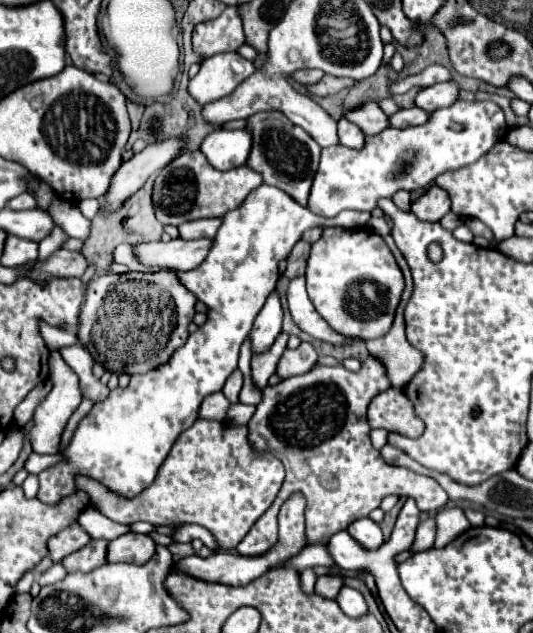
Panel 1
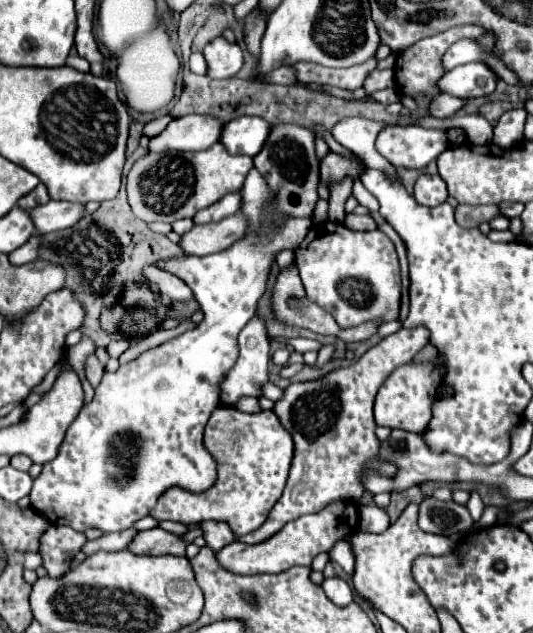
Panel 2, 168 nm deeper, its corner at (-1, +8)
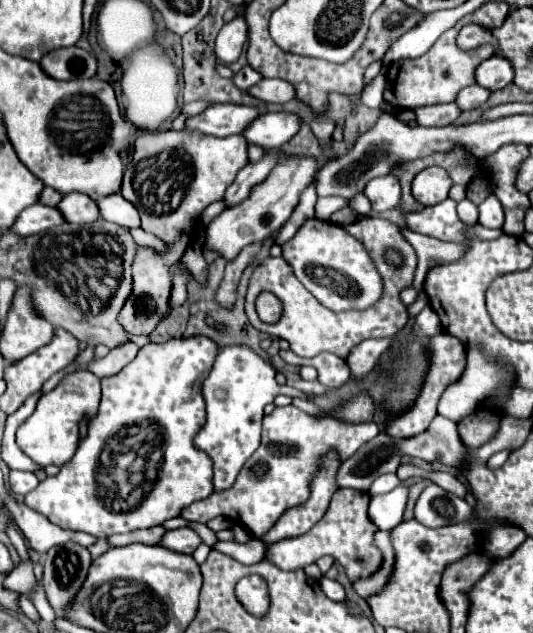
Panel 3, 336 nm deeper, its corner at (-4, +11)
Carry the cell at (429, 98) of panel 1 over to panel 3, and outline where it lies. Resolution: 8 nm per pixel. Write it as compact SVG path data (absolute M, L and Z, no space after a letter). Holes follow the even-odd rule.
M492 56L484 60L476 70L476 82L488 90L500 90L514 80L512 62L504 56Z

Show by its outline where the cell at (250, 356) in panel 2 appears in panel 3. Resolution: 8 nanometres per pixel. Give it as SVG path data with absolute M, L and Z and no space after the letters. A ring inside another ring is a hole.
M228 346L220 350L220 354L216 356L216 362L208 378L202 384L202 398L206 402L206 422L194 436L196 448L206 452L212 460L214 492L230 488L244 462L260 446L264 406L268 402L274 402L274 398L280 394L302 399L310 398L309 394L296 388L280 386L274 380L274 374L276 370L248 346Z

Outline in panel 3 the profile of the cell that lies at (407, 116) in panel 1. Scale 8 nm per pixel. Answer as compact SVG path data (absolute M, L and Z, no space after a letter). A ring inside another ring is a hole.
M472 84L472 86L466 86L460 94L458 94L458 106L462 110L474 110L474 108L480 108L488 98L490 98L492 92L488 92L488 88L480 86L480 84Z

